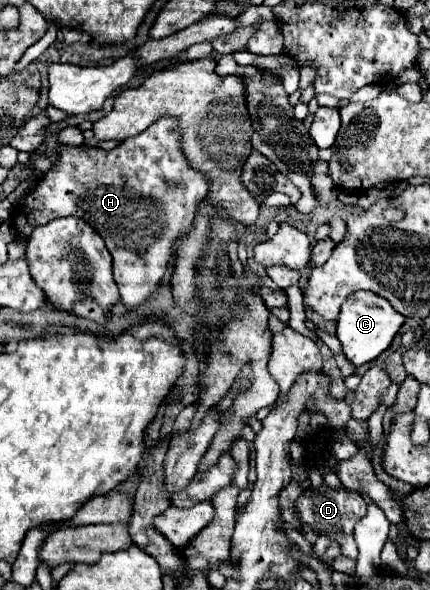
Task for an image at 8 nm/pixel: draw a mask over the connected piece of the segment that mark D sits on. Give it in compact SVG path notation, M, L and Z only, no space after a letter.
M322 484L320 488L308 488L306 492L302 492L302 496L296 500L294 510L298 516L298 522L302 526L310 526L316 534L326 534L330 538L334 538L340 544L340 554L348 556L348 558L356 558L358 548L354 544L354 526L358 520L362 520L366 516L366 502L362 498L362 494L346 490L342 486L342 490L332 490L330 486Z

